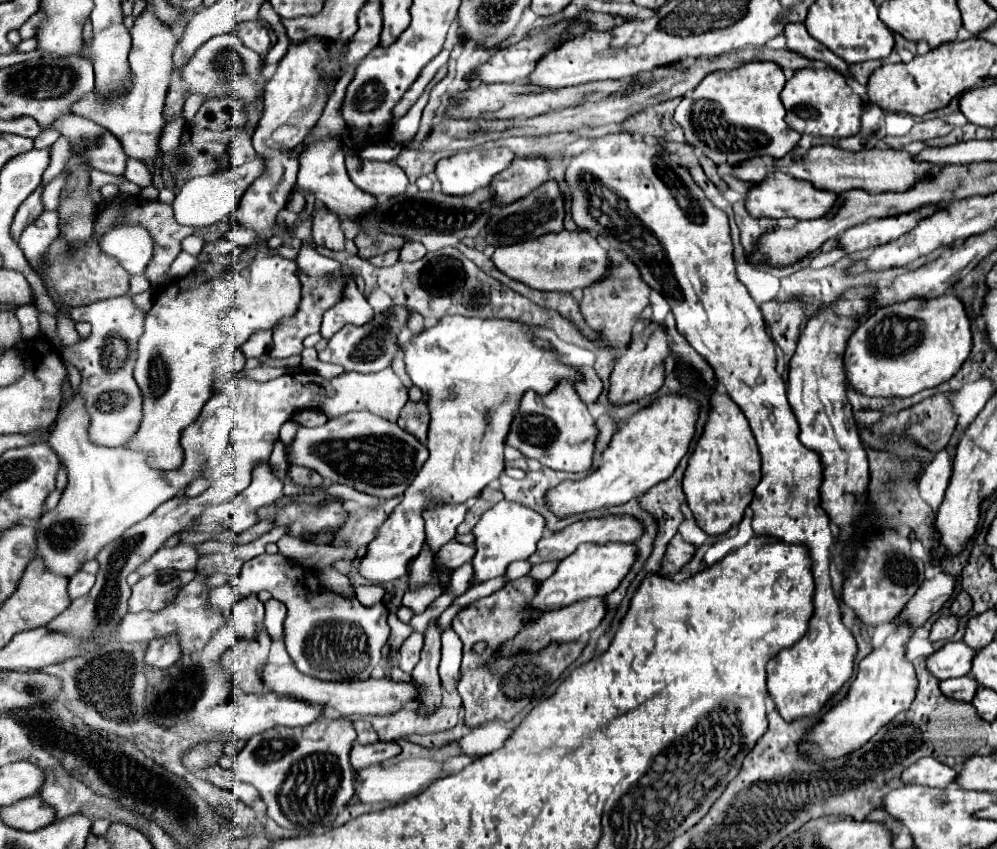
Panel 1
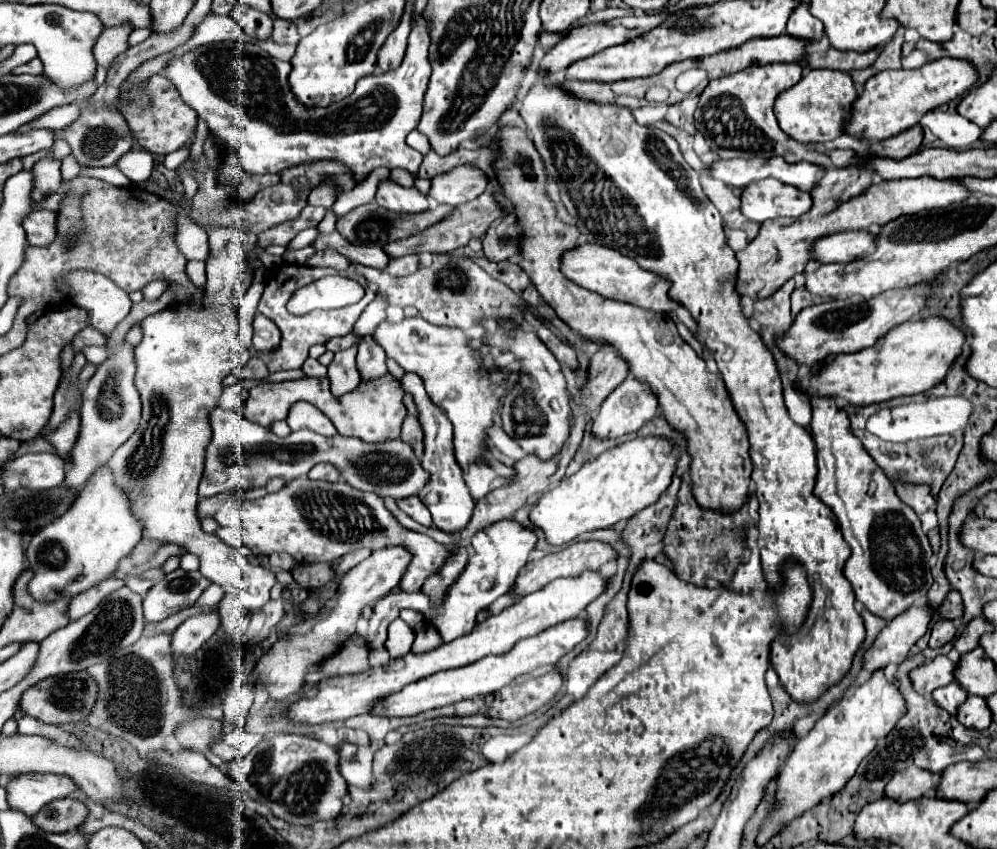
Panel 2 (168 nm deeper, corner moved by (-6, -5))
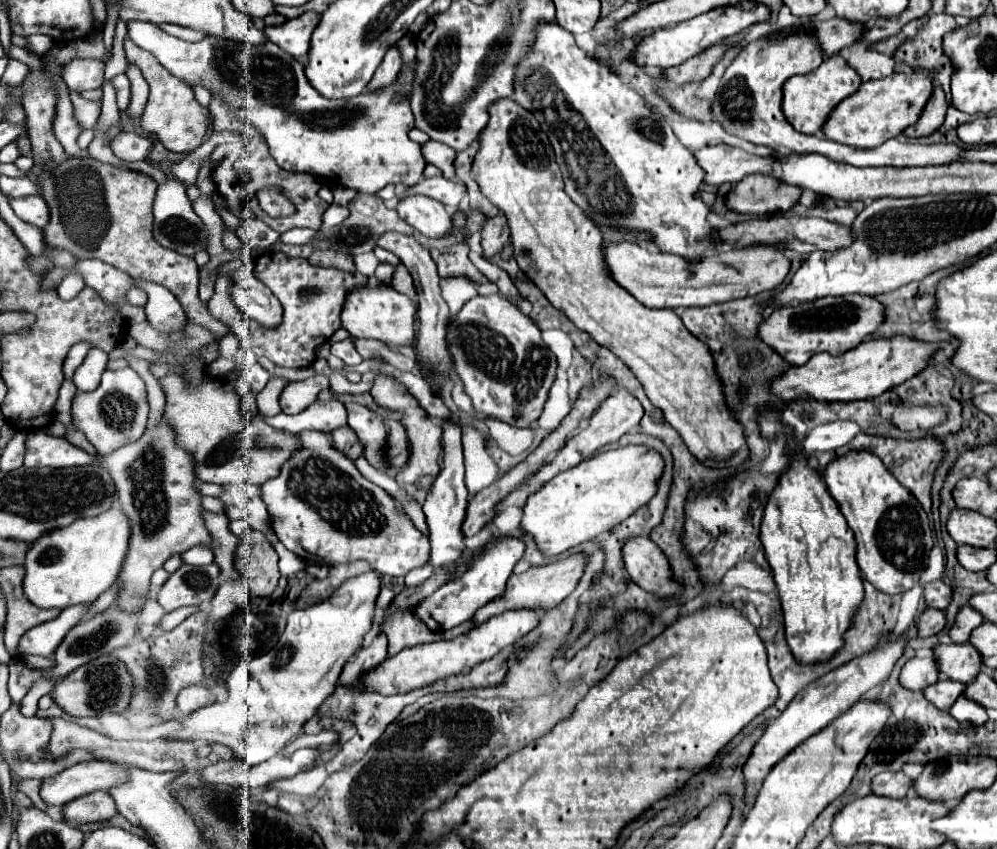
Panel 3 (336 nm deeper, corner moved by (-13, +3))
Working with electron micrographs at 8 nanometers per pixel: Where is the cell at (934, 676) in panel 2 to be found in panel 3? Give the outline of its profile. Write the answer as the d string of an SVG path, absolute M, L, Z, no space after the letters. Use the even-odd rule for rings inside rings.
M929 653L909 659L901 669L899 681L901 685L907 685L907 689L913 689L913 691L923 691L925 687L937 683L939 681L937 659Z

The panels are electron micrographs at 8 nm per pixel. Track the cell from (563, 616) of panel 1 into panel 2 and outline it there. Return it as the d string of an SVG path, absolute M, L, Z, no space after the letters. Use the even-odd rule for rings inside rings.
M570 619L564 623L554 625L552 629L546 629L534 637L528 637L524 641L518 641L514 649L510 649L506 655L490 655L482 661L476 661L474 665L466 665L462 669L450 669L442 673L434 673L430 677L424 677L412 685L406 685L402 691L386 697L384 701L378 701L372 709L376 715L384 717L400 717L400 715L416 715L434 707L452 705L462 699L472 699L476 695L488 695L494 691L500 691L504 685L508 685L514 677L529 674L529 679L536 678L551 671L554 663L572 651L582 639L586 639L586 623L582 619Z

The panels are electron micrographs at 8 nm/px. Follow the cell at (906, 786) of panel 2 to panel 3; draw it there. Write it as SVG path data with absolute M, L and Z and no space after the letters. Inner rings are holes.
M903 771L879 773L877 777L873 777L873 793L877 793L877 795L903 799L907 795L909 787L913 787L913 779L907 777Z

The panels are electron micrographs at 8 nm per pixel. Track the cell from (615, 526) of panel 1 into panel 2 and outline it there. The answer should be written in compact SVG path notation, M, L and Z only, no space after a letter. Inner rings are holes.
M580 541L580 543L570 543L566 549L558 551L558 553L550 553L538 561L532 561L532 563L526 563L516 581L514 581L514 589L510 589L510 595L514 597L514 601L520 601L522 597L542 589L544 585L548 585L550 581L558 579L558 577L578 577L582 575L584 571L598 571L606 561L612 561L616 557L616 551L606 545L606 543L600 543L600 541Z

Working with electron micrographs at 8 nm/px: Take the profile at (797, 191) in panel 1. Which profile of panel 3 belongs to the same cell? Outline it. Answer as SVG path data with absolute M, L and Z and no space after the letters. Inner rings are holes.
M753 173L733 187L727 195L727 207L737 213L749 213L757 217L787 211L799 203L803 189L779 181L771 175Z

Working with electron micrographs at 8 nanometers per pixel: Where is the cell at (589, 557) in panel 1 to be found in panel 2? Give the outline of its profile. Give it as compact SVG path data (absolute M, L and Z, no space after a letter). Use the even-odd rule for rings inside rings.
M586 571L576 579L556 579L550 585L538 589L536 593L530 593L518 603L506 607L500 615L494 615L476 623L474 629L466 637L458 637L450 643L442 643L440 647L426 651L426 653L408 653L404 657L390 659L386 665L370 667L368 671L362 671L362 673L338 675L338 677L320 681L318 685L310 687L298 703L290 705L288 713L294 721L302 721L310 725L326 723L326 721L344 721L346 717L370 713L370 709L380 699L386 699L388 695L398 693L408 683L414 683L422 677L428 677L444 669L458 669L458 667L470 665L486 655L508 653L508 649L512 649L514 643L520 639L534 637L546 631L548 627L562 623L566 619L582 617L586 605L602 593L604 585L606 585L606 579L598 571Z

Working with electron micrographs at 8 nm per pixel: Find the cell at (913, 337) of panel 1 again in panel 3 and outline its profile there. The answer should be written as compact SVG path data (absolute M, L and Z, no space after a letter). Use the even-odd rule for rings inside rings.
M879 337L879 339L867 339L861 345L849 349L843 355L813 355L805 365L801 367L791 367L783 377L773 381L773 393L781 395L785 401L795 399L797 395L807 393L807 397L815 397L819 401L857 401L857 399L875 399L887 389L893 389L917 373L921 373L933 353L939 349L945 349L949 341L921 341L915 337Z

